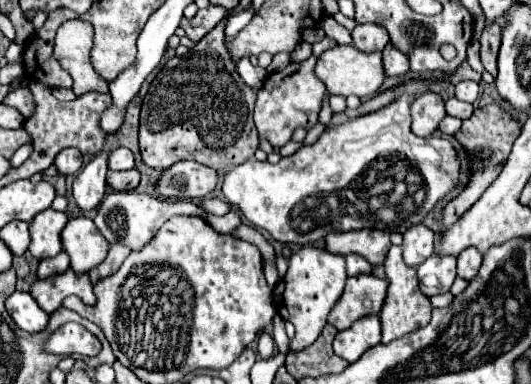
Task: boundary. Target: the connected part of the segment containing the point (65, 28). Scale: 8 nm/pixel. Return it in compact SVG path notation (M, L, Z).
M69 20L65 22L55 36L55 50L53 54L59 58L59 64L73 76L73 92L76 96L85 94L85 92L107 92L109 84L101 80L101 76L93 70L89 62L89 50L93 44L93 26L85 20Z

